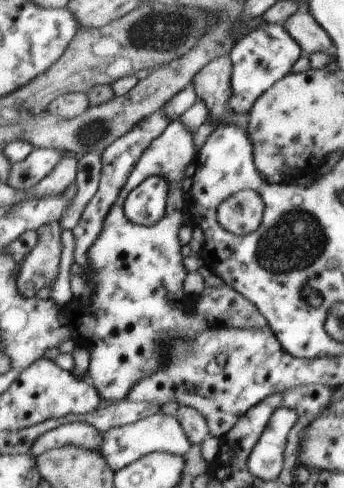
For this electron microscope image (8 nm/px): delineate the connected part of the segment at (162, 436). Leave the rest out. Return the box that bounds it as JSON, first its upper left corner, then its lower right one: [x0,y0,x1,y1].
[101,413,193,471]

